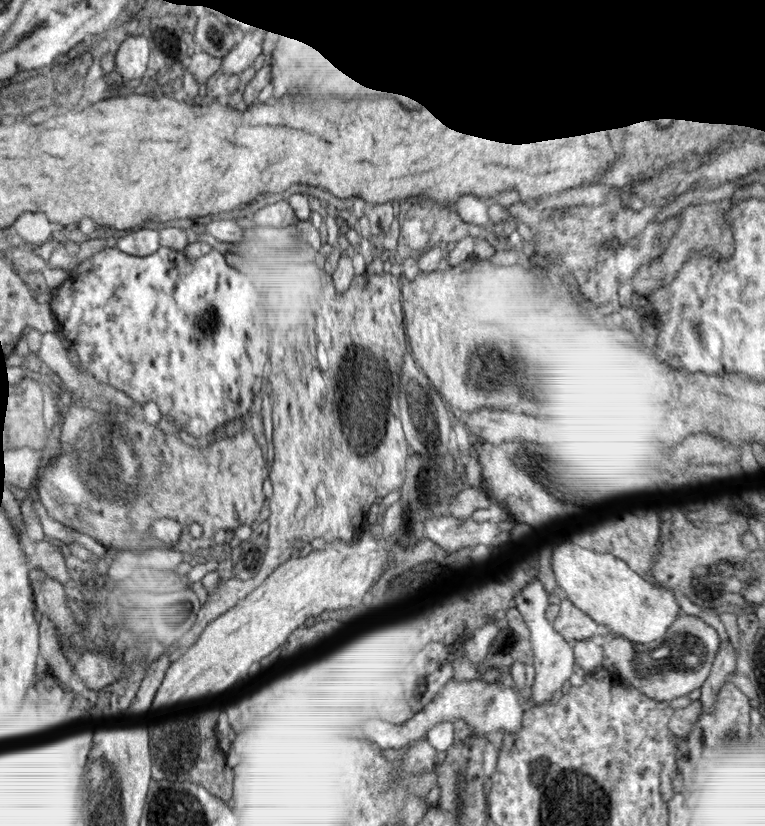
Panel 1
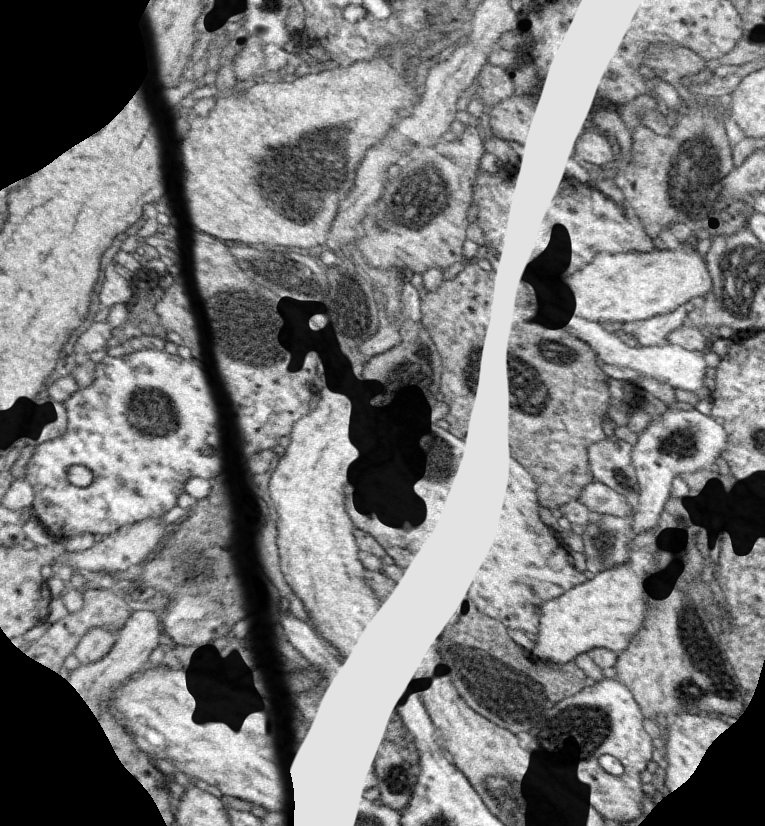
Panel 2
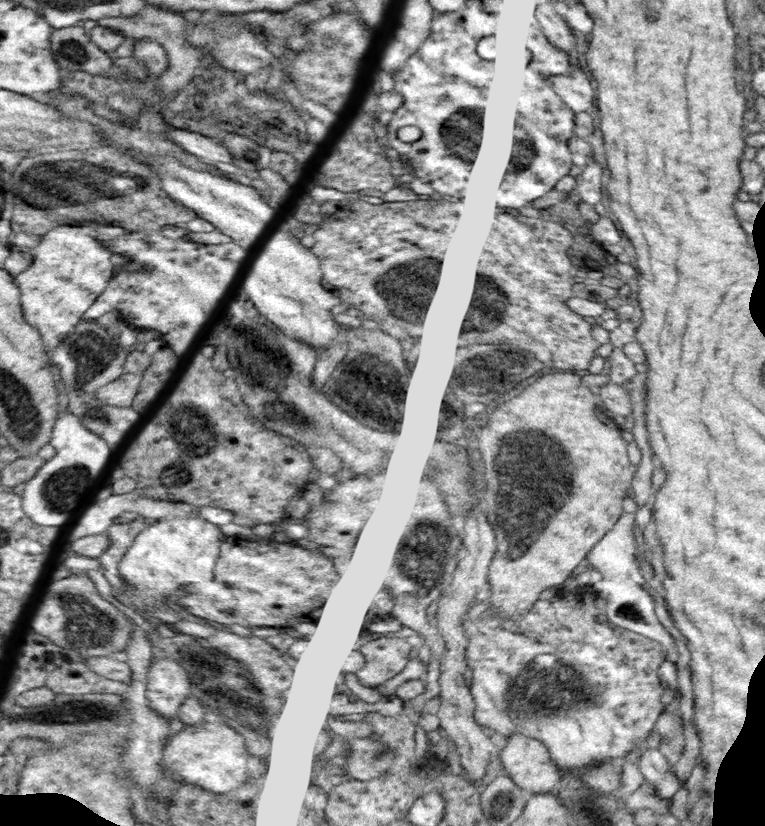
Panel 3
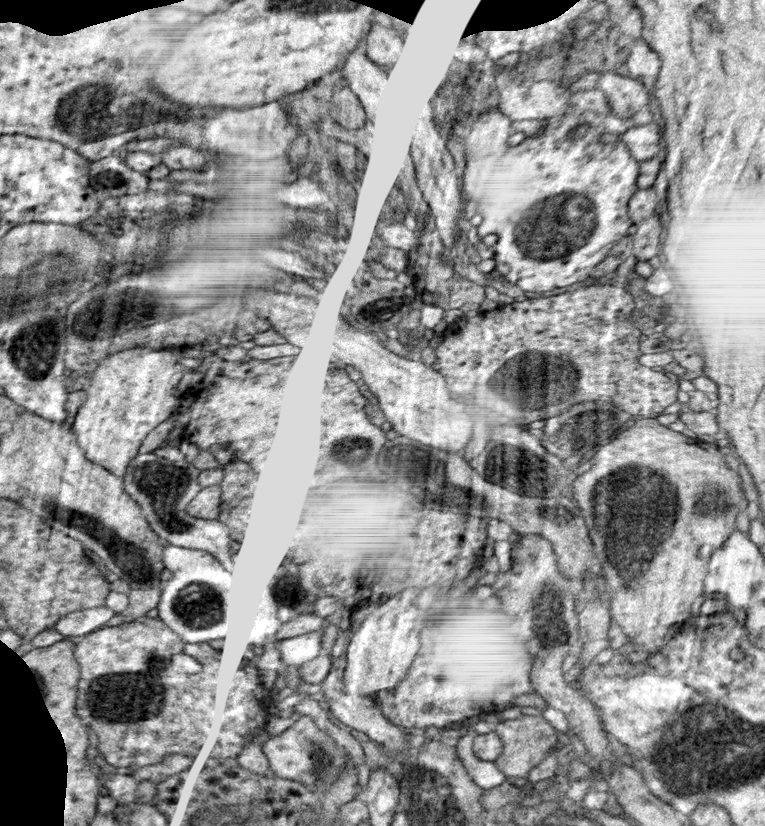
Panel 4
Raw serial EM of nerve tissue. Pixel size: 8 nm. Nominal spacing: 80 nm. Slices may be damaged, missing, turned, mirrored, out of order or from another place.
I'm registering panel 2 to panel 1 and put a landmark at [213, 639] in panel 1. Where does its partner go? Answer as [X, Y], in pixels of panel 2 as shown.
[306, 578]

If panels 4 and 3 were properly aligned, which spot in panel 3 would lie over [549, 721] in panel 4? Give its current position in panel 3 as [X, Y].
[405, 647]

